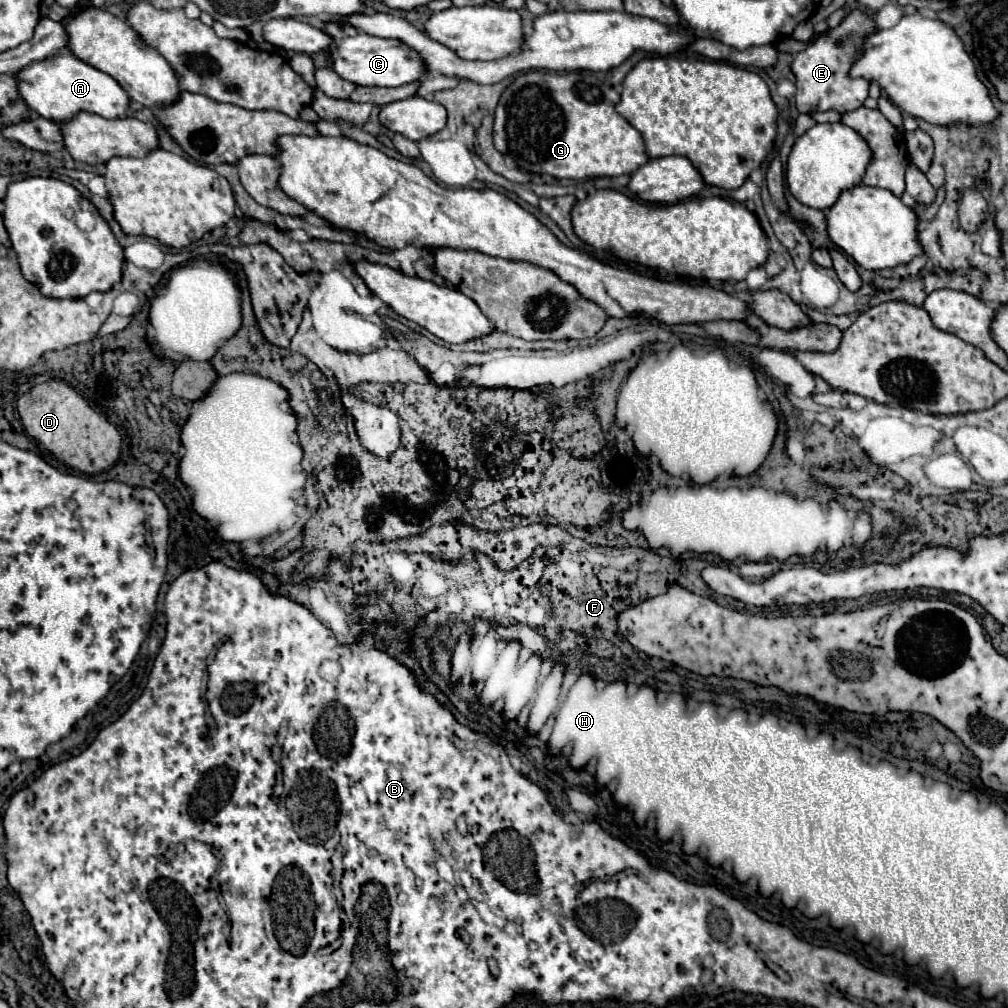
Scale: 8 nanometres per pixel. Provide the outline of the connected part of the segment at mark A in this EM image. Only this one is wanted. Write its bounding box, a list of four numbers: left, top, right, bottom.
[14,55,128,121]

